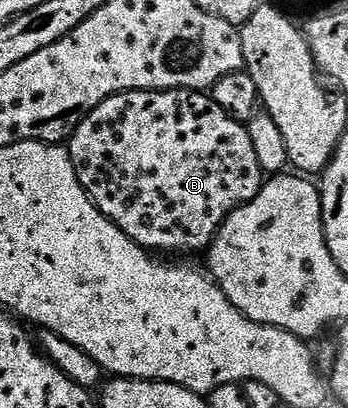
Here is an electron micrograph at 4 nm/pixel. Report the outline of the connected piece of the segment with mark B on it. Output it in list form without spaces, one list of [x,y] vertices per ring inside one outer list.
[[[126,91],[124,95],[109,97],[104,103],[84,114],[83,120],[71,134],[69,150],[73,169],[77,173],[77,181],[81,181],[85,193],[95,202],[95,208],[109,221],[113,221],[113,225],[117,225],[117,229],[121,229],[121,233],[129,236],[138,247],[151,253],[156,253],[155,251],[206,252],[211,242],[215,240],[219,226],[237,208],[251,203],[265,182],[265,173],[257,161],[257,153],[253,149],[253,141],[249,138],[246,126],[238,123],[229,113],[225,113],[225,109],[221,109],[221,105],[217,105],[217,101],[213,101],[210,94],[201,91]]]

